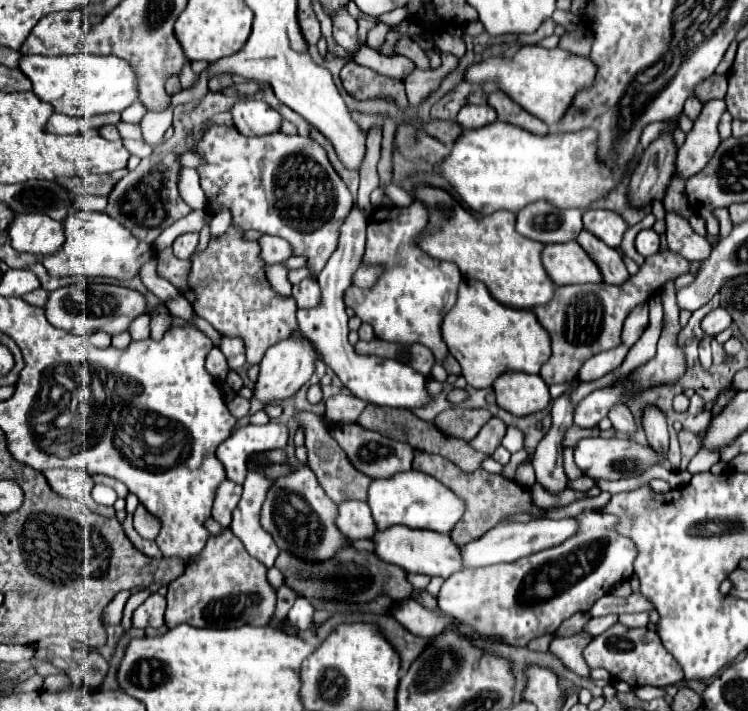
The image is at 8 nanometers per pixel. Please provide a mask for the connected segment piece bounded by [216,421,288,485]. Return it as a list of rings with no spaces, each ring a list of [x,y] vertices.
[[[276,421],[266,425],[244,425],[236,429],[216,451],[226,469],[226,477],[234,483],[246,479],[246,457],[254,451],[284,449],[288,443],[288,427]]]

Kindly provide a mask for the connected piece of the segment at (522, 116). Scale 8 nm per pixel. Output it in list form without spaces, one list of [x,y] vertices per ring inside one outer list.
[[[494,91],[488,95],[488,105],[492,105],[498,113],[498,121],[506,121],[512,125],[518,125],[526,131],[532,131],[536,135],[546,135],[548,125],[540,121],[538,117],[524,111],[520,105],[516,105],[504,91]]]

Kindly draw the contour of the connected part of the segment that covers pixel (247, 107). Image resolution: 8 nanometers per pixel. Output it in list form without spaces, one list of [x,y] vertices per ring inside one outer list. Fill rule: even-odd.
[[[243,98],[232,107],[232,119],[240,133],[244,135],[264,135],[280,129],[280,113],[274,111],[268,103]]]

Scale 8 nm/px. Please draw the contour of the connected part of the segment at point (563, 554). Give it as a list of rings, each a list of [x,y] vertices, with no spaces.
[[[584,511],[578,515],[578,521],[580,521],[580,535],[574,535],[572,539],[564,541],[564,545],[538,551],[514,563],[464,569],[450,575],[438,593],[438,607],[444,613],[454,615],[462,623],[472,625],[476,631],[484,635],[504,637],[510,645],[516,647],[526,647],[526,643],[534,637],[556,633],[556,629],[562,625],[564,619],[572,617],[574,613],[588,613],[590,607],[608,591],[612,591],[618,581],[626,581],[634,573],[632,563],[636,559],[636,547],[630,539],[620,537],[614,531],[616,525],[614,515],[606,515],[602,511]]]

